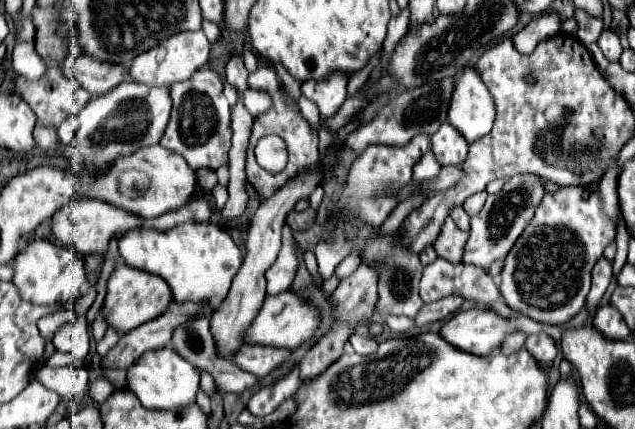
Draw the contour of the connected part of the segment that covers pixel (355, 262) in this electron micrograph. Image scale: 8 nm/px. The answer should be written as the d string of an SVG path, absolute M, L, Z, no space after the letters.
M349 254L337 268L335 268L335 276L339 276L339 278L345 278L345 276L349 276L357 266L361 264L361 258L359 256L355 256L355 254Z

